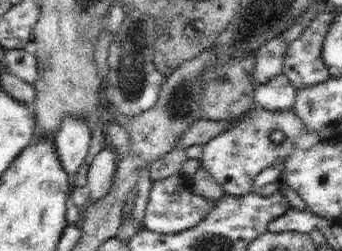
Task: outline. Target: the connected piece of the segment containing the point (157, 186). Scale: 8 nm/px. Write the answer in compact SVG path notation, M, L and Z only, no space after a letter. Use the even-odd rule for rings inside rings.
M180 175L153 181L145 208L145 228L151 232L175 234L197 226L213 210L215 201L203 195L197 195L192 191L191 185L190 179Z

